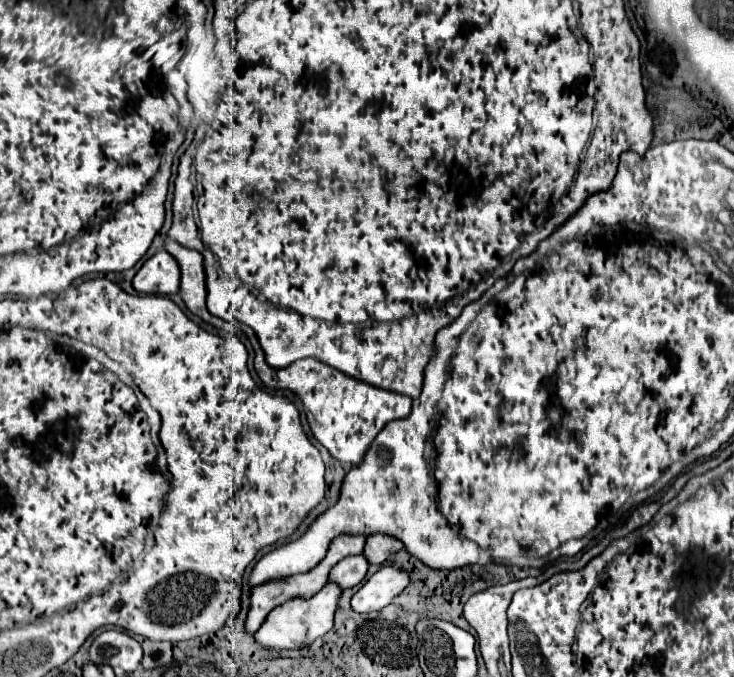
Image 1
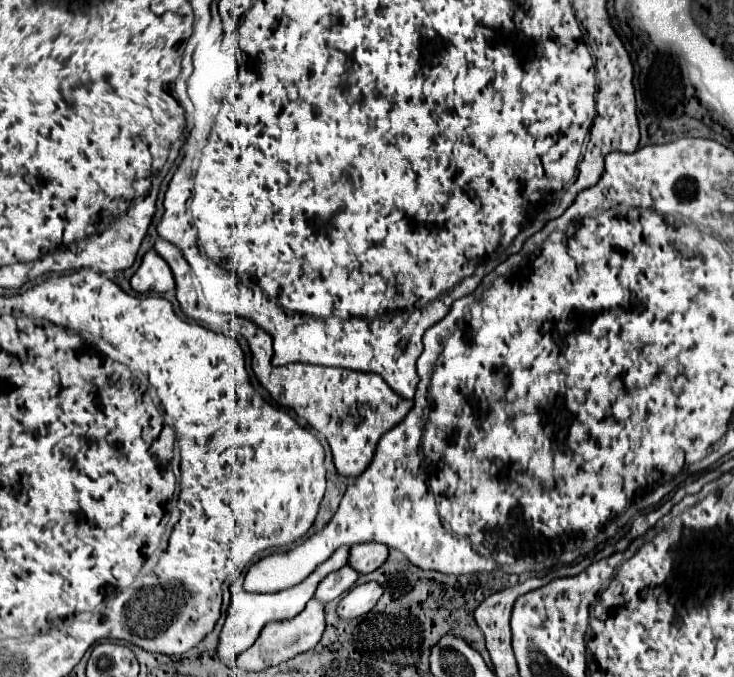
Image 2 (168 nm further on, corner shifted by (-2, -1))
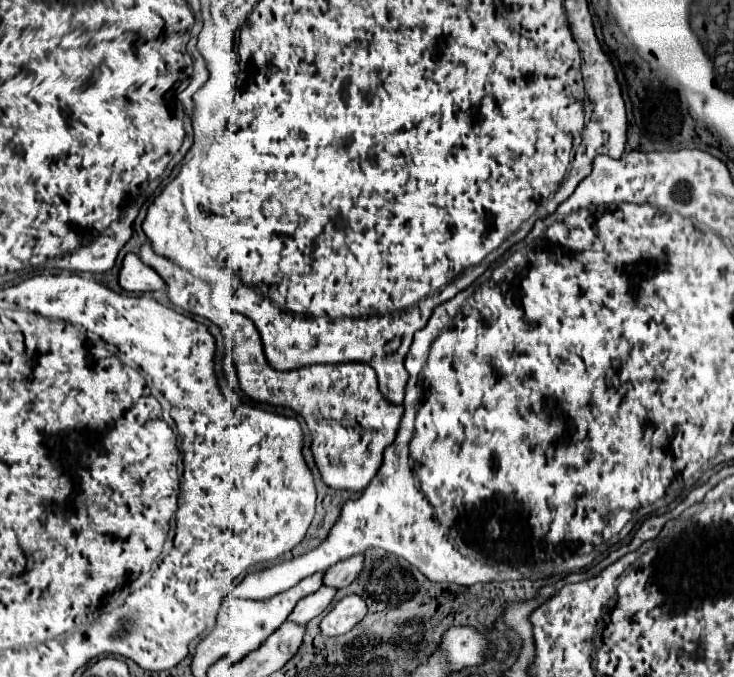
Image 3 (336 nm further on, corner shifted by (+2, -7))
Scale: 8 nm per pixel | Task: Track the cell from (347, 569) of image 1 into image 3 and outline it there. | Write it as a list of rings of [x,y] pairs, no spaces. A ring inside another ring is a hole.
[[[320,587],[316,593],[298,601],[298,605],[288,615],[288,621],[294,621],[296,625],[306,625],[310,619],[320,615],[328,607],[328,603],[332,601],[334,595],[336,595],[336,589]]]

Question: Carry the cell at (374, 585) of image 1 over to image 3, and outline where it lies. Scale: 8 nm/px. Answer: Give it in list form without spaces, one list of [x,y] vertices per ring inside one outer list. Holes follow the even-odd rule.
[[[348,595],[334,605],[332,611],[320,621],[320,631],[326,637],[338,637],[348,633],[366,615],[366,603],[358,595]]]

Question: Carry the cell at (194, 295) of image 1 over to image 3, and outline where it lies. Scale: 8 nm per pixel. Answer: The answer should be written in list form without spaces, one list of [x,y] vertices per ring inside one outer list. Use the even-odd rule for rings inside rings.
[[[150,241],[140,247],[140,259],[158,271],[166,281],[168,297],[174,305],[188,313],[196,313],[214,321],[226,337],[228,357],[238,369],[240,389],[254,401],[290,407],[300,413],[312,435],[312,455],[322,481],[332,489],[364,491],[376,475],[384,449],[394,441],[404,407],[392,405],[378,393],[378,381],[374,369],[366,363],[334,363],[334,365],[310,365],[304,369],[292,369],[290,373],[278,373],[266,361],[262,353],[262,341],[254,323],[228,307],[212,307],[212,287],[206,281],[198,281],[192,273],[178,267],[174,261],[156,255]],[[223,314],[228,314],[224,317]],[[228,329],[228,335],[226,335]]]

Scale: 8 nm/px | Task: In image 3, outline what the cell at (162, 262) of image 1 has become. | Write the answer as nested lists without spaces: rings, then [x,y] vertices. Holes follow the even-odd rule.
[[[128,253],[122,261],[120,273],[118,273],[118,283],[122,289],[132,291],[132,293],[146,293],[146,291],[158,291],[164,289],[164,279],[144,265],[138,255]]]

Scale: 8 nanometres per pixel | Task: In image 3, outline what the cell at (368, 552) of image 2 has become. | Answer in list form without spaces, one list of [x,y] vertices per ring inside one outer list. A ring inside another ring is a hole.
[[[354,555],[350,557],[348,561],[340,561],[338,565],[330,567],[324,577],[322,577],[322,585],[326,587],[334,587],[334,589],[342,589],[342,587],[348,587],[356,575],[360,573],[362,569],[362,561],[364,557],[362,555]]]

